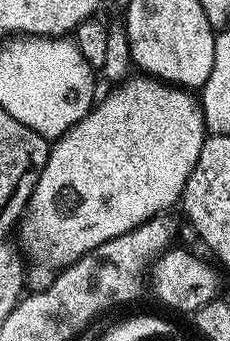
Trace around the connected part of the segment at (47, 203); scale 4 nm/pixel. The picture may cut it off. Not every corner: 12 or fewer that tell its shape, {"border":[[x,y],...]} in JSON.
{"border":[[128,78],[51,143],[29,283],[181,201],[195,93]]}

